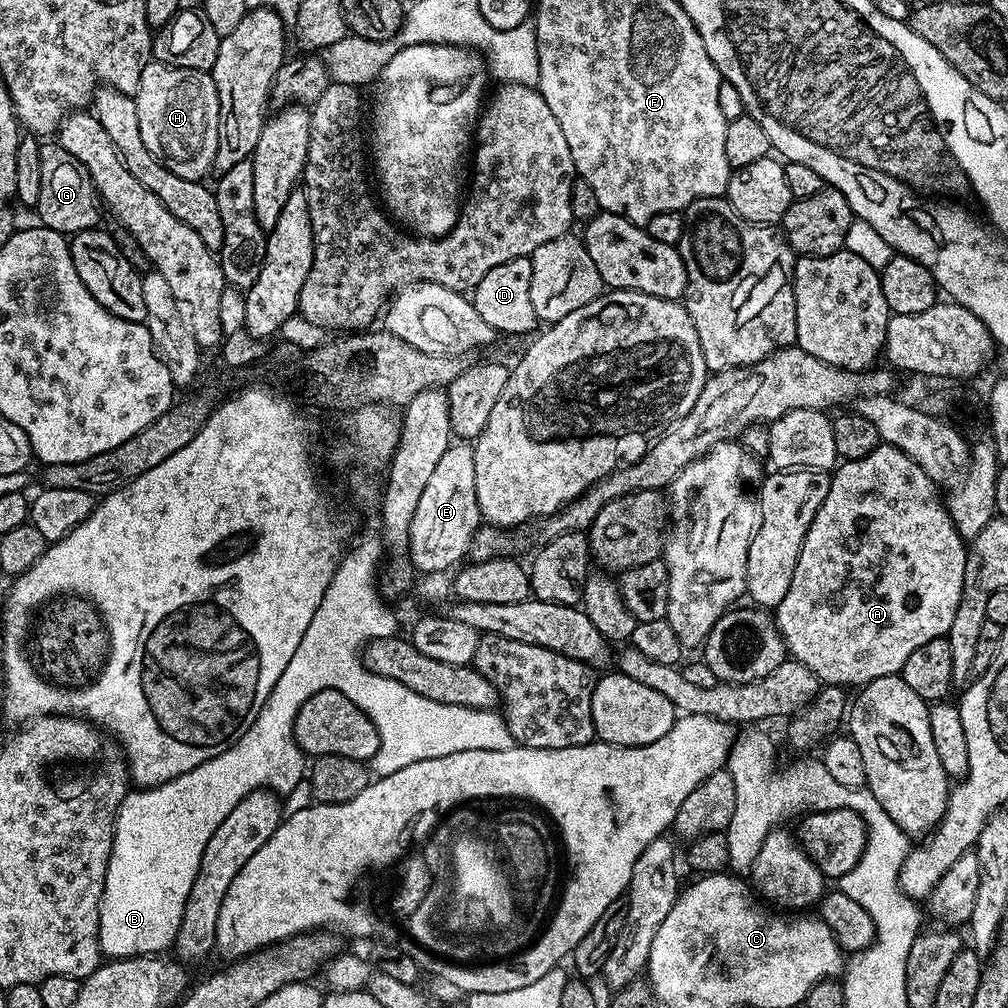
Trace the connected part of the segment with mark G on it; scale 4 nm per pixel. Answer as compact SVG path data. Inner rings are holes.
M58 142L41 143L42 156L42 194L34 206L34 212L40 215L39 223L45 228L75 234L87 228L97 227L101 223L98 205L98 193L92 187L92 179L84 164L74 158Z

